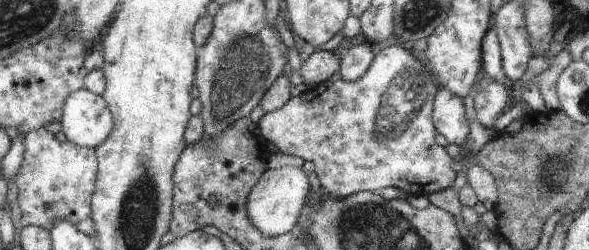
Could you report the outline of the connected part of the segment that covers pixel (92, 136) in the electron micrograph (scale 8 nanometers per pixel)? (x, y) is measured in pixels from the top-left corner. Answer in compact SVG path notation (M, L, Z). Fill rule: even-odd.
M87 88L69 98L61 122L69 141L93 149L107 143L116 130L116 116L108 100Z

